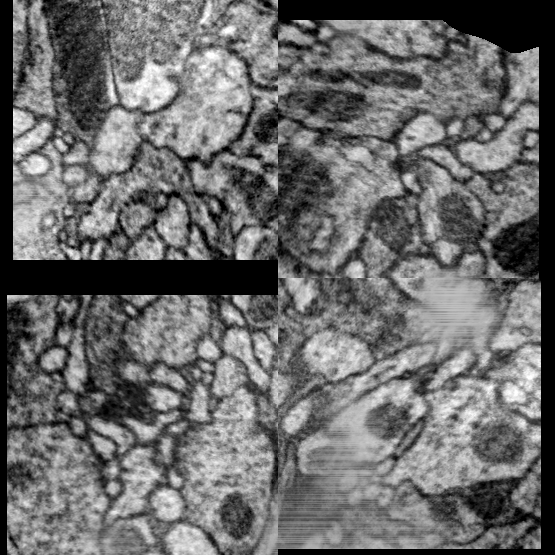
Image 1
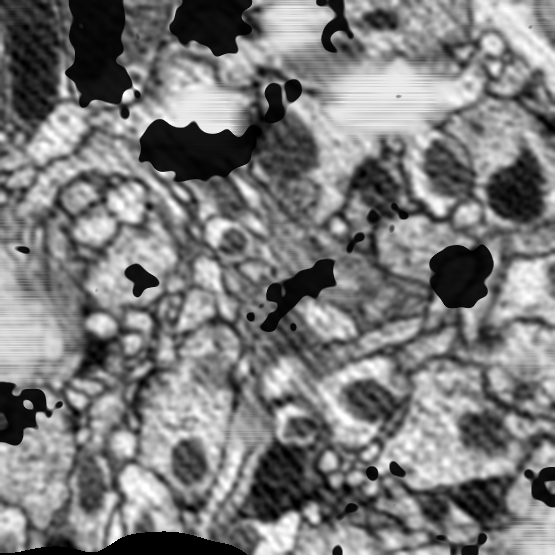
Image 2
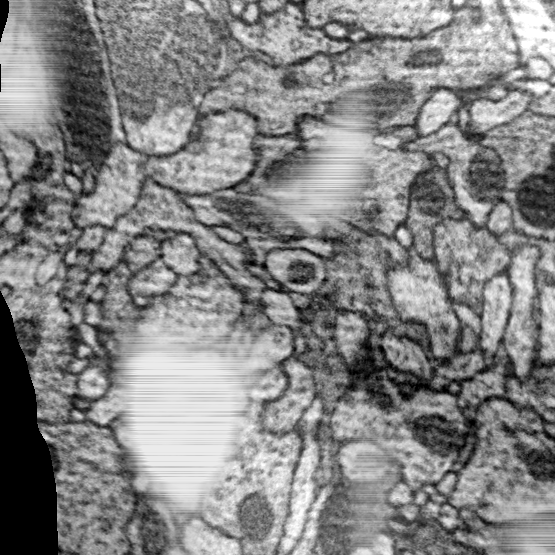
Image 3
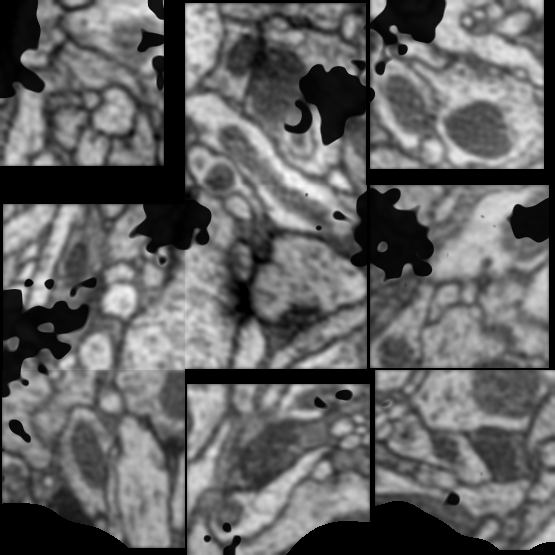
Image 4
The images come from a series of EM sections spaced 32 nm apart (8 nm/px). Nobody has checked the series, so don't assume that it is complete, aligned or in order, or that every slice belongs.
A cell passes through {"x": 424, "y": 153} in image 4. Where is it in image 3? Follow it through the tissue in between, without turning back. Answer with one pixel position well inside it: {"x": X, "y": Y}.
{"x": 501, "y": 219}

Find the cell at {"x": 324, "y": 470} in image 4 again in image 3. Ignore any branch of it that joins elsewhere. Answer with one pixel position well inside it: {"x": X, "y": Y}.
{"x": 382, "y": 544}

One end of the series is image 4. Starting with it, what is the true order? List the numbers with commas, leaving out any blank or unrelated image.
4, 1, 2, 3

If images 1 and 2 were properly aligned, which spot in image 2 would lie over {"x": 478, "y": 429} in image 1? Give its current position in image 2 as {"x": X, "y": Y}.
{"x": 467, "y": 420}

